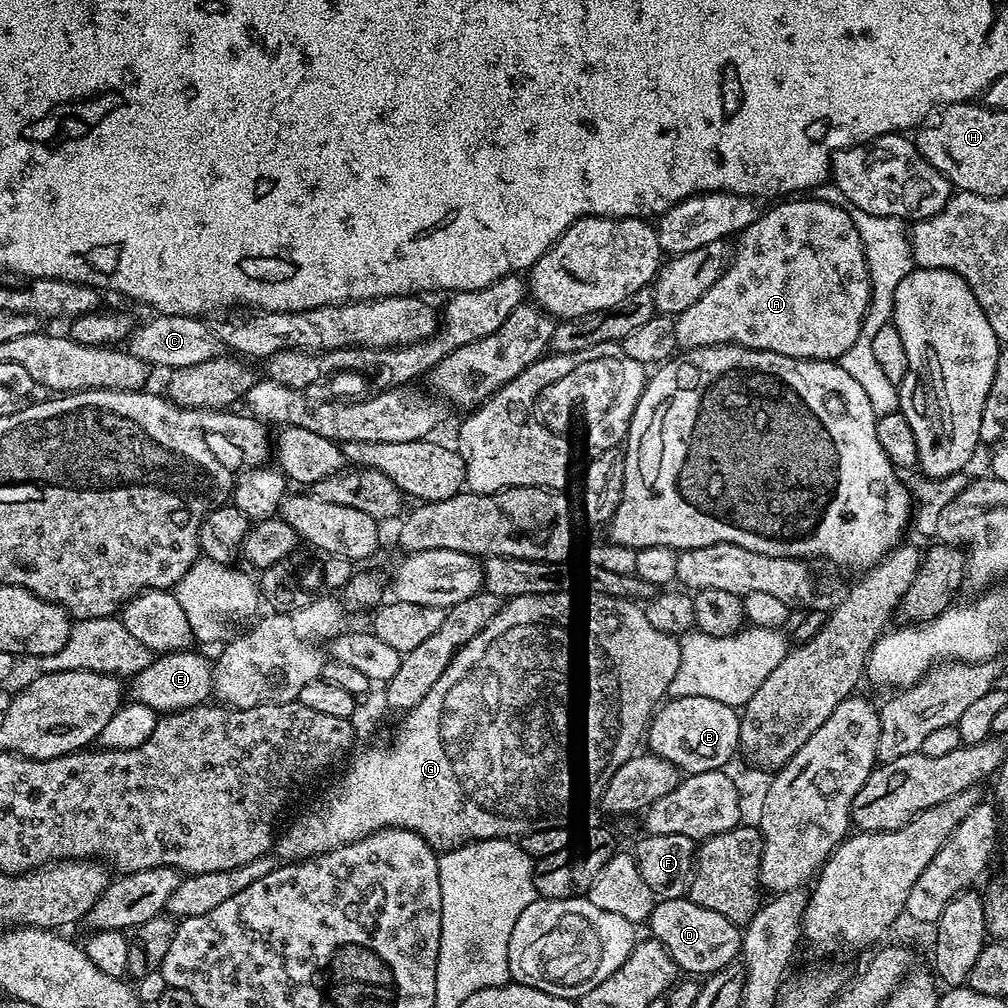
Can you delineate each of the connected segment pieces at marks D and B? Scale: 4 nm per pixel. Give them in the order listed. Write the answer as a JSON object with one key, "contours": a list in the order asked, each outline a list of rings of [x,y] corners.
{"contours":[[[[690,898],[660,900],[652,911],[651,924],[651,935],[664,943],[681,973],[695,974],[697,977],[704,976],[707,972],[720,974],[727,969],[724,967],[732,959],[737,959],[741,955],[741,925],[718,914],[718,910],[695,904]]],[[[681,694],[677,700],[671,700],[659,705],[647,729],[646,744],[652,747],[649,748],[651,755],[660,756],[688,774],[727,769],[728,763],[735,758],[736,751],[740,748],[741,713],[735,708],[726,706],[726,702],[714,702],[714,698],[698,698]]]]}

